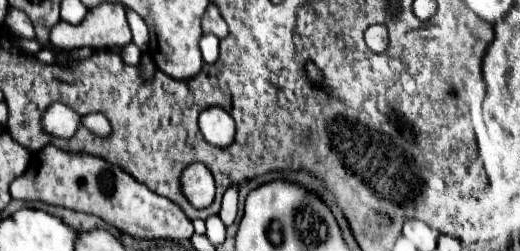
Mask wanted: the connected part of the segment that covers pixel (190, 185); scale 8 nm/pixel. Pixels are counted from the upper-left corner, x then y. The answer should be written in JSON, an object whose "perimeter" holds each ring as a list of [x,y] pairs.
{"perimeter":[[[200,162],[190,164],[180,176],[180,190],[194,208],[206,208],[214,200],[214,178]]]}

